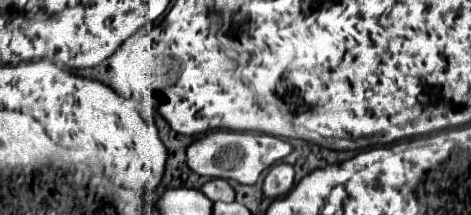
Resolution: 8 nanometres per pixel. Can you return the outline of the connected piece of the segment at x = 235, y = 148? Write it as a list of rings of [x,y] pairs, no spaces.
[[[208,132],[198,140],[194,140],[186,150],[188,166],[196,174],[208,178],[224,178],[224,180],[232,178],[240,184],[256,184],[258,176],[266,168],[286,158],[290,152],[292,146],[286,140],[268,134],[246,134],[246,132]]]

